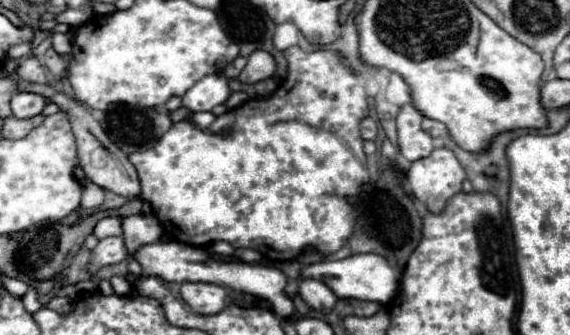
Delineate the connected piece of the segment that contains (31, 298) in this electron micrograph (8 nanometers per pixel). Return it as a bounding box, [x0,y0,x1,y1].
[23,289,43,313]

